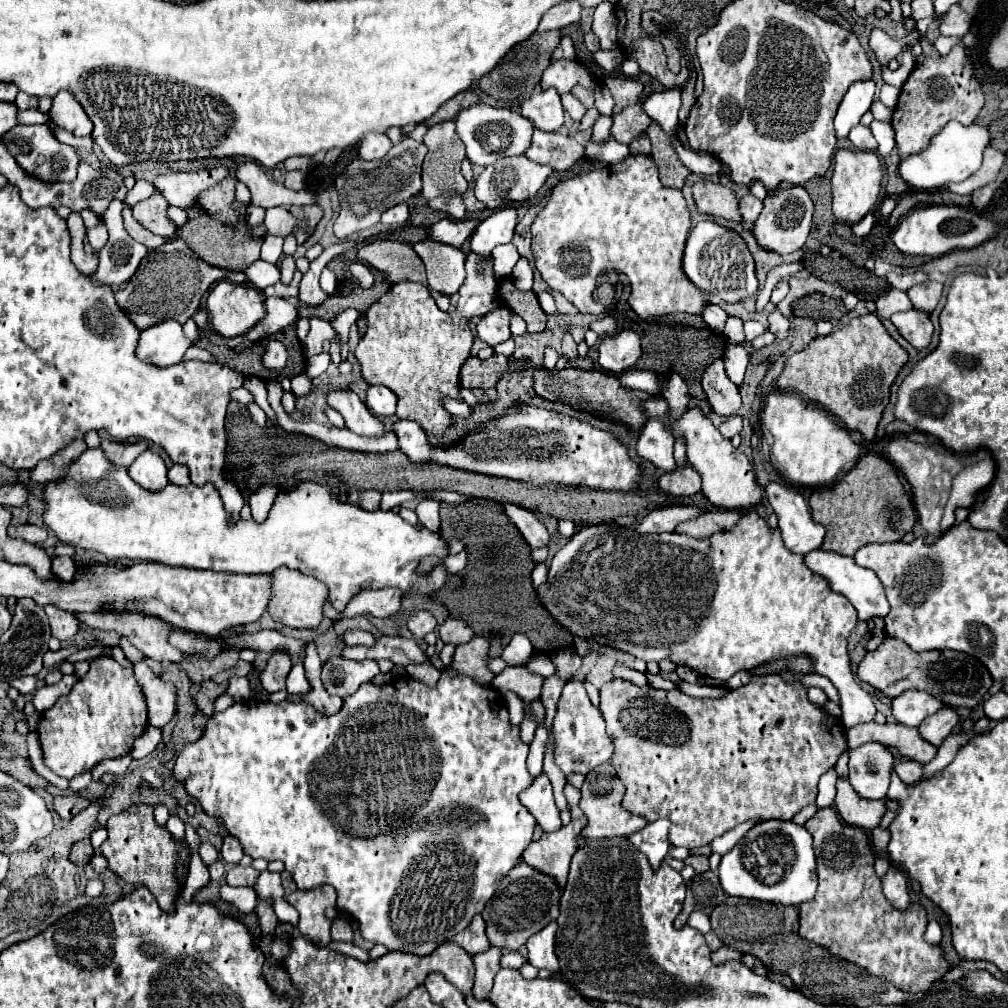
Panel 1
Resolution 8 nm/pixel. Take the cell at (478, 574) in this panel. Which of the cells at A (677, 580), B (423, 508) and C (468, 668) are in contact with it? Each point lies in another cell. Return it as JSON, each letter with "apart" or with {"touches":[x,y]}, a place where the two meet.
{"A":{"touches":[551,614]},"B":{"touches":[440,516]},"C":{"touches":[489,640]}}

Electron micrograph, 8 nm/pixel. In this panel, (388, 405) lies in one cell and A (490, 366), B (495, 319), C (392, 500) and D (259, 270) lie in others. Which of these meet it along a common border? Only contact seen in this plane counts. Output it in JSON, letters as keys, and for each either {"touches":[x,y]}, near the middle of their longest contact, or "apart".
{"A":"apart","B":"apart","C":"apart","D":"apart"}

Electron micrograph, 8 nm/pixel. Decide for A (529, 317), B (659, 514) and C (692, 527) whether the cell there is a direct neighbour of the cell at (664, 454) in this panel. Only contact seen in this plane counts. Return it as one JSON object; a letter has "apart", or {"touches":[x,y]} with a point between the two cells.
{"A":"apart","B":"apart","C":"apart"}

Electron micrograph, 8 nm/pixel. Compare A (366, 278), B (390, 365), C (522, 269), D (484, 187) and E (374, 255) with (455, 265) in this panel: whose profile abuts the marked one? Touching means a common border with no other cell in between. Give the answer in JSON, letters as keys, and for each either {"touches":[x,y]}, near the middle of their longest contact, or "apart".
{"A":"apart","B":{"touches":[465,276]},"C":"apart","D":"apart","E":{"touches":[422,263]}}

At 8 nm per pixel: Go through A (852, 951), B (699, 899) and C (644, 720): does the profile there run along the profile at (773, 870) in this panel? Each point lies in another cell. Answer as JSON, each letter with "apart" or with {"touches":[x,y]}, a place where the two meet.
{"A":{"touches":[815,865]},"B":{"touches":[721,884]},"C":{"touches":[775,818]}}

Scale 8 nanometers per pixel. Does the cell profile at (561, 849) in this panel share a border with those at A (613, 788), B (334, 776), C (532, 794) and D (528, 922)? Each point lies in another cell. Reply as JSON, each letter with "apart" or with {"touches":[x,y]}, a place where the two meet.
{"A":{"touches":[582,827]},"B":{"touches":[524,849]},"C":{"touches":[552,831]},"D":{"touches":[542,873]}}

